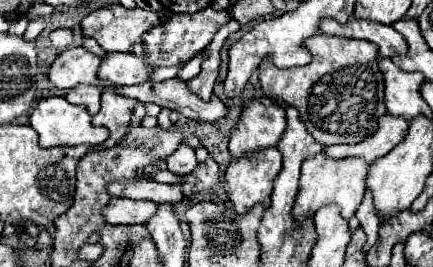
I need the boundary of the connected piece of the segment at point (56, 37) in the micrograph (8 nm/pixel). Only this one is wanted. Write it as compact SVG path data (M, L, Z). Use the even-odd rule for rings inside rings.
M56 28L50 32L50 40L52 40L52 46L56 46L58 50L66 50L72 44L74 36L70 28Z

